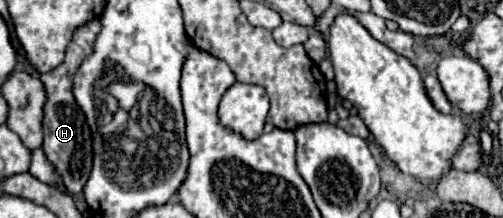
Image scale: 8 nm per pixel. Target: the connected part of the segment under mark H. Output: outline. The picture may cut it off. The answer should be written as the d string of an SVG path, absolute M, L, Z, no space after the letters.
M92 19L86 25L78 27L66 47L64 61L56 69L52 69L48 73L32 71L32 74L44 83L46 93L48 93L48 103L44 107L44 123L42 123L44 125L44 145L42 147L46 151L48 159L54 163L56 171L62 175L62 183L64 183L66 191L70 191L72 195L80 193L84 189L84 183L88 181L88 175L92 171L92 157L94 157L92 133L90 133L86 115L82 113L82 109L78 107L78 103L72 95L72 73L78 71L82 59L88 55L88 51L92 51L92 43L94 43L94 37L98 35L98 31L100 31L98 19Z

